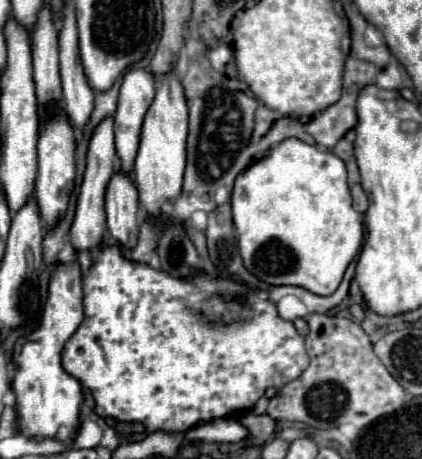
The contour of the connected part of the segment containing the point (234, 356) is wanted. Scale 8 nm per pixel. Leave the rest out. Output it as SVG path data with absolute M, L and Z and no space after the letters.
M119 246L101 248L99 256L91 262L89 272L83 276L83 312L85 312L85 318L83 318L81 326L67 340L67 344L61 352L63 370L67 374L71 374L73 378L77 378L85 388L91 390L91 394L95 398L95 412L101 418L115 418L119 422L141 422L141 424L145 424L149 434L153 434L157 430L163 430L167 434L187 432L189 428L197 426L199 422L209 422L213 418L227 418L227 416L233 416L237 412L251 410L255 406L255 402L265 394L267 388L285 386L287 382L295 380L309 366L305 342L297 334L293 322L283 320L277 314L275 304L259 298L253 288L243 286L231 278L211 278L203 270L197 270L195 276L191 274L187 278L177 280L175 276L167 274L165 270L155 270L149 264L127 260Z

